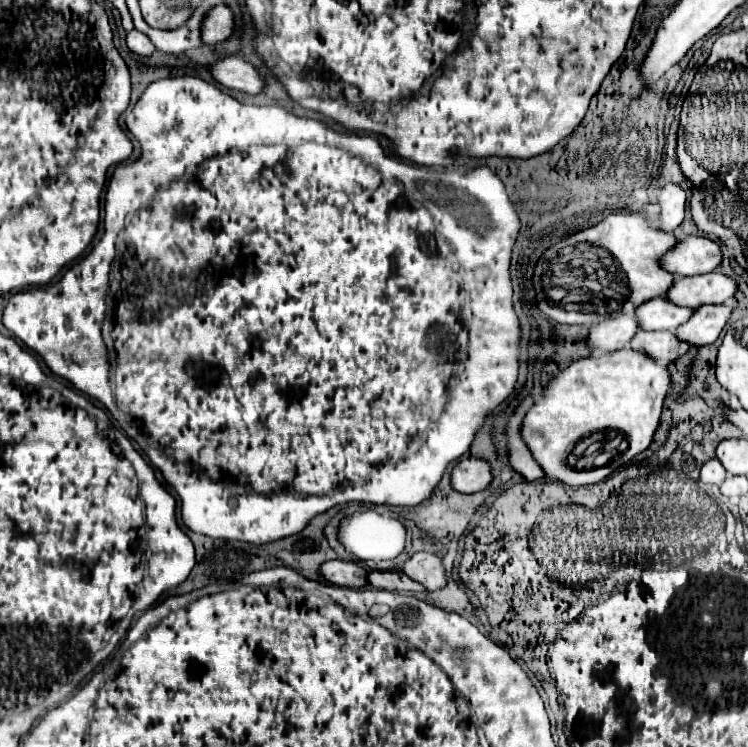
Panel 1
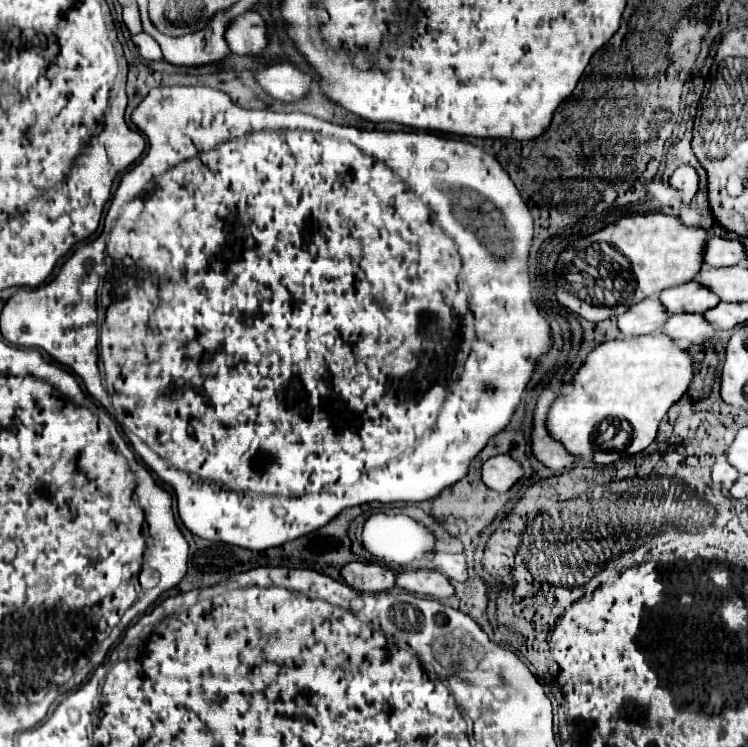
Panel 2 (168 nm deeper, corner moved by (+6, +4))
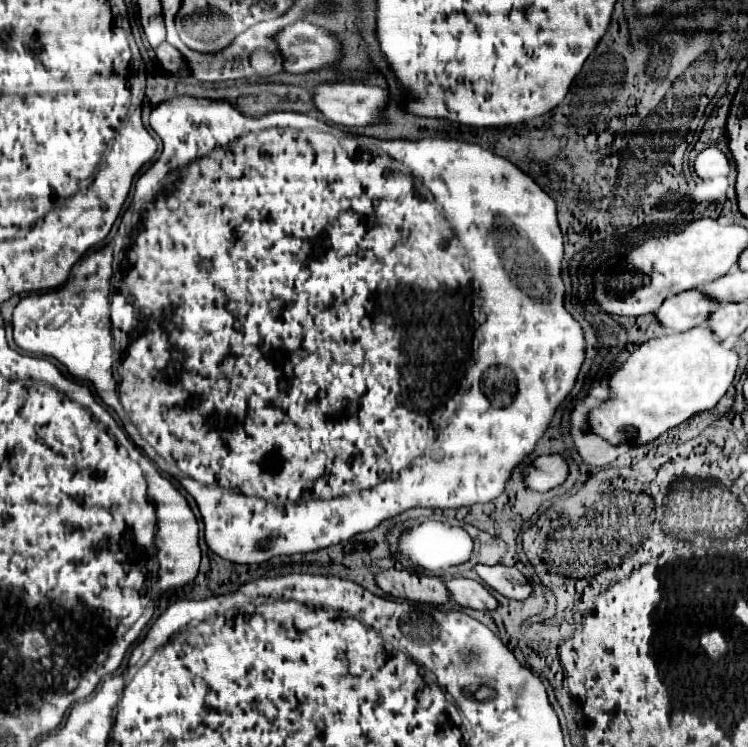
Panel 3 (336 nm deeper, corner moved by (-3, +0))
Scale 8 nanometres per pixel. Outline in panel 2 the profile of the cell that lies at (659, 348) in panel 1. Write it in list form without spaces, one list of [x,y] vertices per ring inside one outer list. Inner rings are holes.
[[[677,314],[671,316],[663,326],[663,334],[683,348],[703,344],[711,340],[715,332],[717,330],[709,322],[705,322],[701,314]]]

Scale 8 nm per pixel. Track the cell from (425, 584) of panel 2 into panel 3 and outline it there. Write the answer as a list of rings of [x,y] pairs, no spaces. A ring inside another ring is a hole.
[[[452,578],[448,580],[450,590],[454,590],[454,602],[474,610],[494,610],[498,606],[496,596],[476,580]]]

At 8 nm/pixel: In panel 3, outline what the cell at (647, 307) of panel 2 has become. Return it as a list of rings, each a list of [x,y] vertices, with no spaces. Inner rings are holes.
[[[688,290],[668,296],[656,310],[658,320],[672,332],[686,332],[704,324],[714,312],[714,302],[700,290]]]

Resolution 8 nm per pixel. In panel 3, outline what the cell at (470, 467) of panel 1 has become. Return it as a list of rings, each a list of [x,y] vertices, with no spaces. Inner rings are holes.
[[[560,454],[540,456],[526,468],[526,484],[536,492],[548,492],[562,486],[568,478],[568,462]]]

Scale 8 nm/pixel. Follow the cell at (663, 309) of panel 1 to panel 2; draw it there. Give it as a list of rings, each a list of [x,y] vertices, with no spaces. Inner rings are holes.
[[[691,280],[663,290],[659,294],[659,302],[667,314],[703,314],[705,310],[717,306],[719,298],[711,290],[705,290],[699,282]]]

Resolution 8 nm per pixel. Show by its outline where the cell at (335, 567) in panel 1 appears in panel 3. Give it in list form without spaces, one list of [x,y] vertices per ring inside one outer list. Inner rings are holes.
[[[392,568],[378,574],[376,582],[384,592],[392,594],[394,598],[404,598],[410,602],[420,602],[430,606],[444,606],[452,602],[444,580],[438,576]]]

